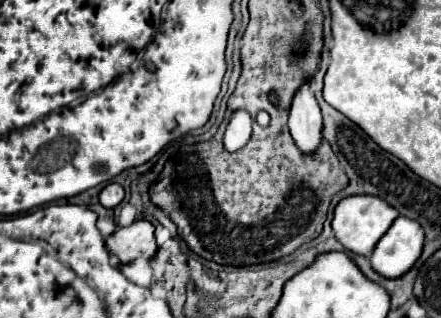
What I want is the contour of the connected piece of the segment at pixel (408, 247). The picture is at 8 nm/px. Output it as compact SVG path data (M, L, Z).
M399 216L383 236L383 240L379 240L379 244L375 246L369 262L379 276L397 280L415 266L421 252L423 228L419 228L419 224L415 224L413 220L403 220L403 216Z

